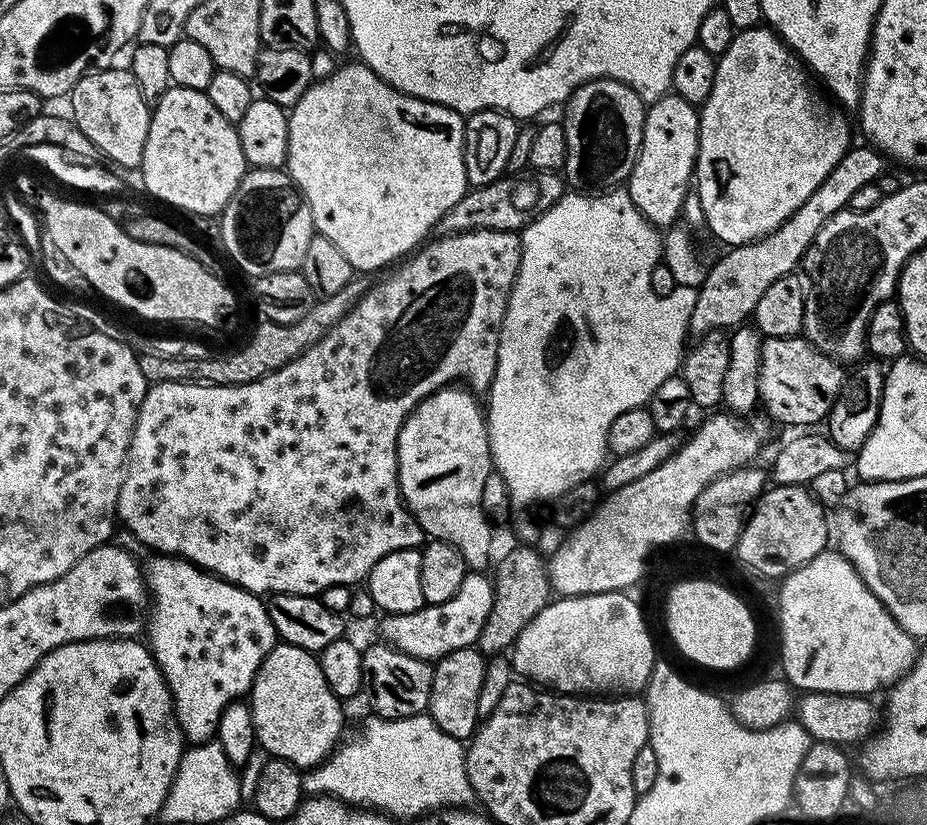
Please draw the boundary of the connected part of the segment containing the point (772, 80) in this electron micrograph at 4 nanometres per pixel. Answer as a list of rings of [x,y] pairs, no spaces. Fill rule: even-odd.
[[[764,26],[737,31],[729,42],[728,48],[719,54],[716,61],[714,86],[699,109],[700,141],[698,142],[694,173],[694,196],[700,199],[700,212],[704,215],[709,230],[724,243],[724,246],[748,244],[752,240],[761,240],[763,236],[769,236],[782,222],[786,222],[786,218],[790,218],[790,214],[794,214],[794,210],[798,210],[798,206],[802,206],[802,202],[806,202],[806,198],[810,198],[810,194],[814,194],[814,190],[818,190],[818,186],[822,186],[822,178],[826,178],[826,174],[830,174],[830,170],[834,170],[834,166],[838,166],[840,159],[848,153],[850,147],[848,120],[844,117],[847,115],[833,107],[827,99],[824,101],[812,89],[811,83],[813,84],[813,81],[810,79],[809,73],[802,67],[796,53],[780,39],[779,35],[773,34]]]

